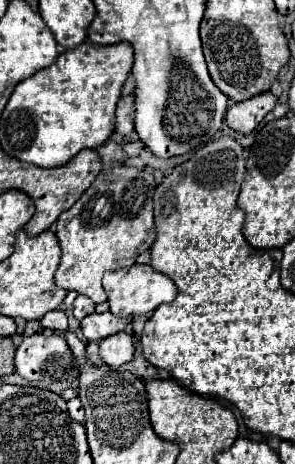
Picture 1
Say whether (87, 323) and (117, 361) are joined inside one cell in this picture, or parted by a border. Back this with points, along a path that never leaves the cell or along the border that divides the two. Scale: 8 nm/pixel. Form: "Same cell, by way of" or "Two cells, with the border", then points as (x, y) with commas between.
Two cells, with the border (99, 342), (103, 339), (106, 339), (107, 337), (110, 337), (111, 335), (115, 335), (115, 333), (129, 331)

